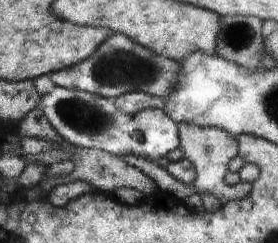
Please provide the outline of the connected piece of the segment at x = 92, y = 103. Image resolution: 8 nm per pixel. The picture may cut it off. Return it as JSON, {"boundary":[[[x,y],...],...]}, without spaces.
{"boundary":[[[55,86],[52,93],[41,96],[38,108],[44,112],[60,138],[79,148],[104,150],[122,159],[124,155],[138,155],[148,161],[158,161],[180,149],[177,123],[165,110],[148,108],[127,114],[111,98],[60,86]]]}

